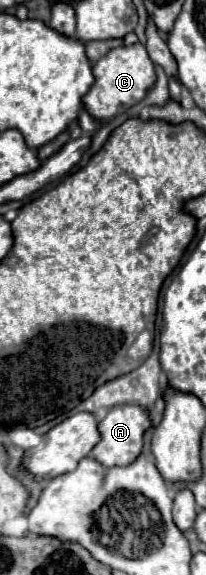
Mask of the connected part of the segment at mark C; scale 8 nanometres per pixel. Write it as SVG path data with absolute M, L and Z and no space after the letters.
M134 43L134 45L122 45L118 49L110 49L110 53L106 53L100 61L94 63L94 77L96 83L92 85L92 89L86 93L84 97L84 107L86 111L100 121L108 121L114 115L118 115L118 111L126 111L132 105L140 103L148 89L154 87L156 83L156 71L154 71L154 63L148 57L148 51L142 43Z

